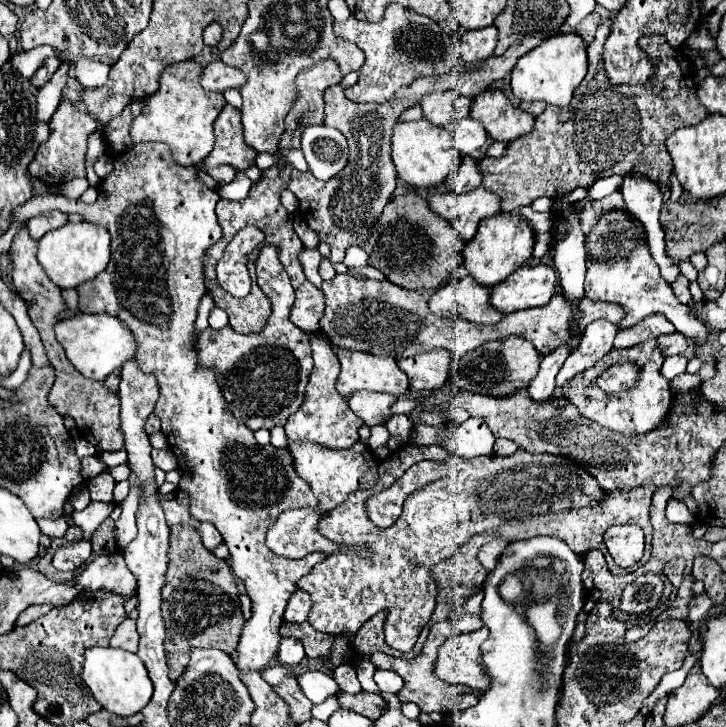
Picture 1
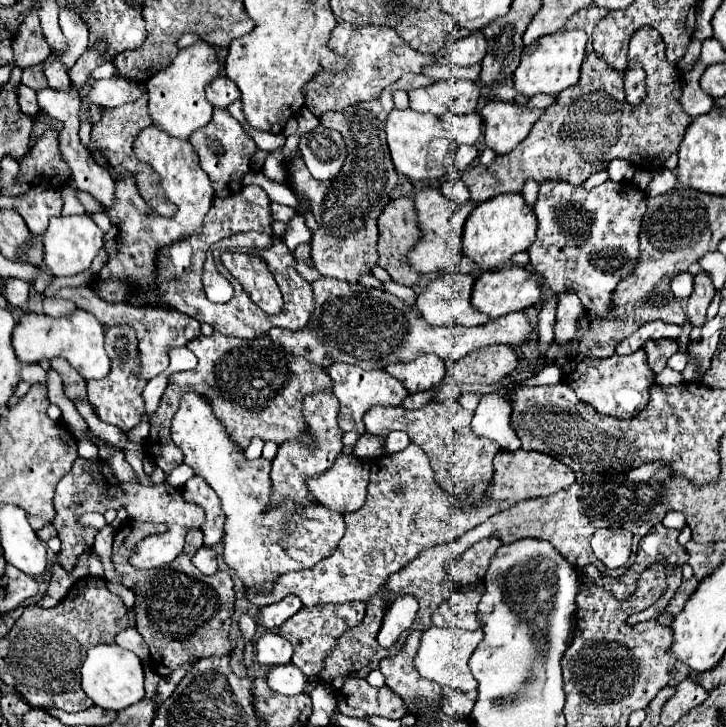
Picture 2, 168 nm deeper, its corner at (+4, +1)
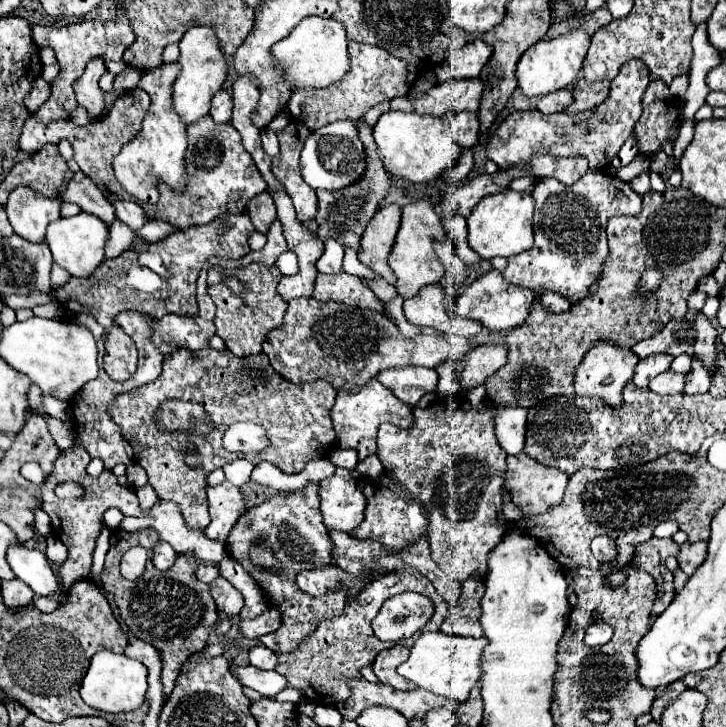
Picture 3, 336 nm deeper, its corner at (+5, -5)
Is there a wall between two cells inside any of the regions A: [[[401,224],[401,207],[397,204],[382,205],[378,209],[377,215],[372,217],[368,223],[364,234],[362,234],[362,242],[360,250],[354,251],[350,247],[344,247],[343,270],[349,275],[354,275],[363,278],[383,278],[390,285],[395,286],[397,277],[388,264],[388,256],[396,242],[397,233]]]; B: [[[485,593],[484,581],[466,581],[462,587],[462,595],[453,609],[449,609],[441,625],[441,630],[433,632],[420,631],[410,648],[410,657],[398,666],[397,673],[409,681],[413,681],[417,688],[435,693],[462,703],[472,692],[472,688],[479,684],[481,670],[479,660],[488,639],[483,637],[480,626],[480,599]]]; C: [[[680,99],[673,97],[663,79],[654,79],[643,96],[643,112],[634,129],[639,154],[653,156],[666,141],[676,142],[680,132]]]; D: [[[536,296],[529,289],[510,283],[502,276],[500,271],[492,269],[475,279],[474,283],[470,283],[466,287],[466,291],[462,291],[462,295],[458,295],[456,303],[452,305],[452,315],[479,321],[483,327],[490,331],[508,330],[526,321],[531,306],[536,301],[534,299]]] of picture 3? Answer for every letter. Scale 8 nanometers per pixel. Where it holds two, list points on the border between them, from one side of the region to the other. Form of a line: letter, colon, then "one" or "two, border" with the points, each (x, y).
A: two, border (357, 251), (357, 257), (382, 277)
B: two, border (440, 630), (444, 630), (452, 635), (482, 636)
C: one
D: one

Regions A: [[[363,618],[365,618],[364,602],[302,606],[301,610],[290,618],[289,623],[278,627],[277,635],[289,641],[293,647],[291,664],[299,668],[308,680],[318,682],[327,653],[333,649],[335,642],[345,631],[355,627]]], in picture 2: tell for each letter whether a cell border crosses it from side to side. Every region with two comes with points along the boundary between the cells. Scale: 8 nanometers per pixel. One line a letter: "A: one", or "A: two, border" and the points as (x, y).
A: one

